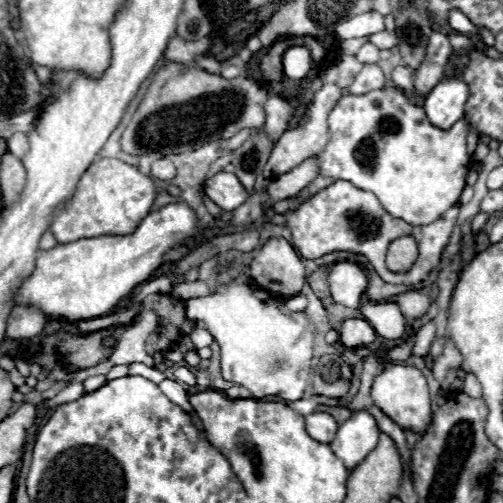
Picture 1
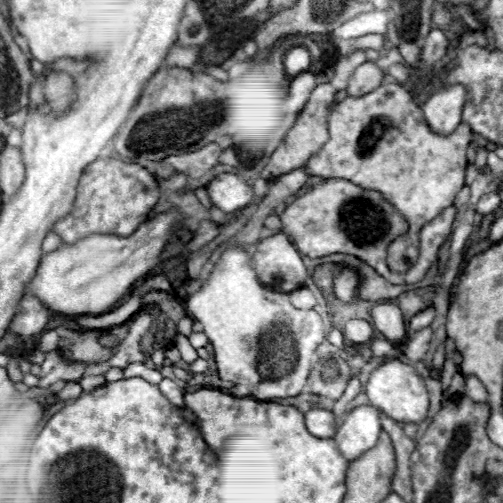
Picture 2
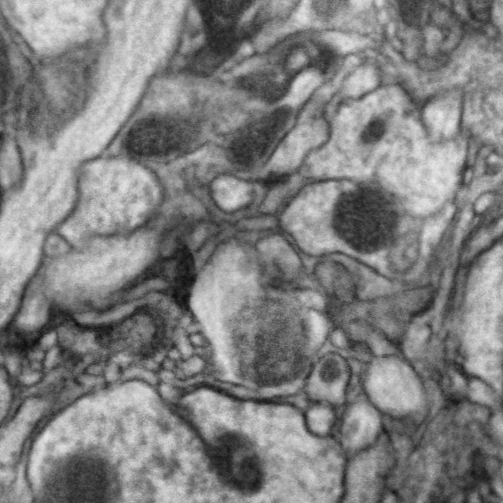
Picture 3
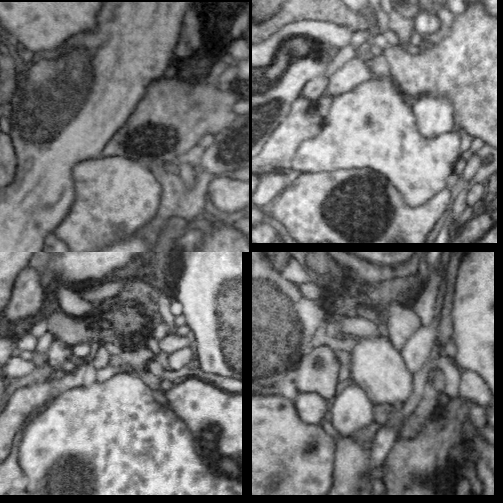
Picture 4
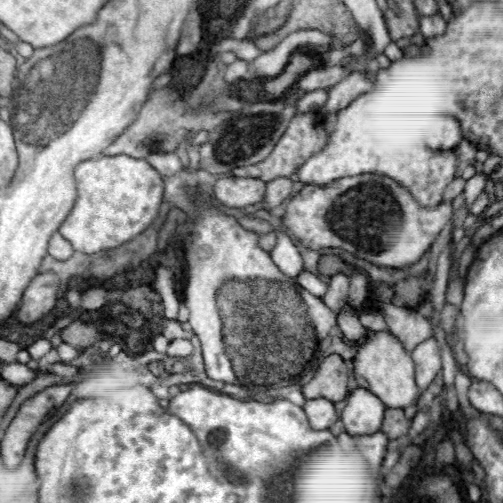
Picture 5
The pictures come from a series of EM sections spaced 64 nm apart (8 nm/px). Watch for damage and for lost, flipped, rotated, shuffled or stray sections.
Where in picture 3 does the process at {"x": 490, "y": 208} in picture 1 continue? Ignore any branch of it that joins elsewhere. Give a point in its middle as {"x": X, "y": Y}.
{"x": 482, "y": 205}

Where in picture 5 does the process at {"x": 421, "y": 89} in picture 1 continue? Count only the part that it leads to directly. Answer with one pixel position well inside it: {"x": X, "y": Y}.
{"x": 432, "y": 26}

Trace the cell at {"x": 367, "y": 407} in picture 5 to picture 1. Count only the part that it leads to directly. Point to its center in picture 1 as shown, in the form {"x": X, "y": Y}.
{"x": 357, "y": 436}

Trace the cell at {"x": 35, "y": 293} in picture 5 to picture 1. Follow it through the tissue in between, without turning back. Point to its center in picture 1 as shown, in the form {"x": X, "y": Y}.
{"x": 26, "y": 322}

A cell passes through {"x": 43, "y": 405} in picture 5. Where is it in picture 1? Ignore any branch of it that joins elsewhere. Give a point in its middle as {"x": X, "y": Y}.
{"x": 4, "y": 447}

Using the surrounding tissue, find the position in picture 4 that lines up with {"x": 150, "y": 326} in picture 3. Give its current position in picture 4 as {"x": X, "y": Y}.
{"x": 140, "y": 318}

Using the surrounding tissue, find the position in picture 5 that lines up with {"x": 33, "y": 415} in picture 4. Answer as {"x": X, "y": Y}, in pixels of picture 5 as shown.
{"x": 43, "y": 423}

